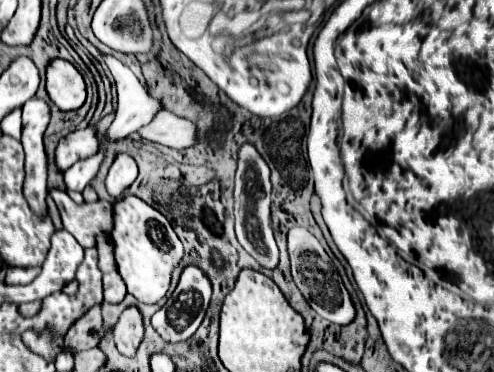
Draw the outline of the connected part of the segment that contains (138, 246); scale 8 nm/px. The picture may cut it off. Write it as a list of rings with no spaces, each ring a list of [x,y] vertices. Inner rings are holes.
[[[124,194],[120,200],[112,202],[110,242],[114,246],[116,266],[126,282],[128,294],[132,294],[142,304],[156,304],[160,298],[164,298],[170,286],[172,270],[180,264],[184,254],[182,242],[172,230],[168,218],[146,204],[142,198]]]

